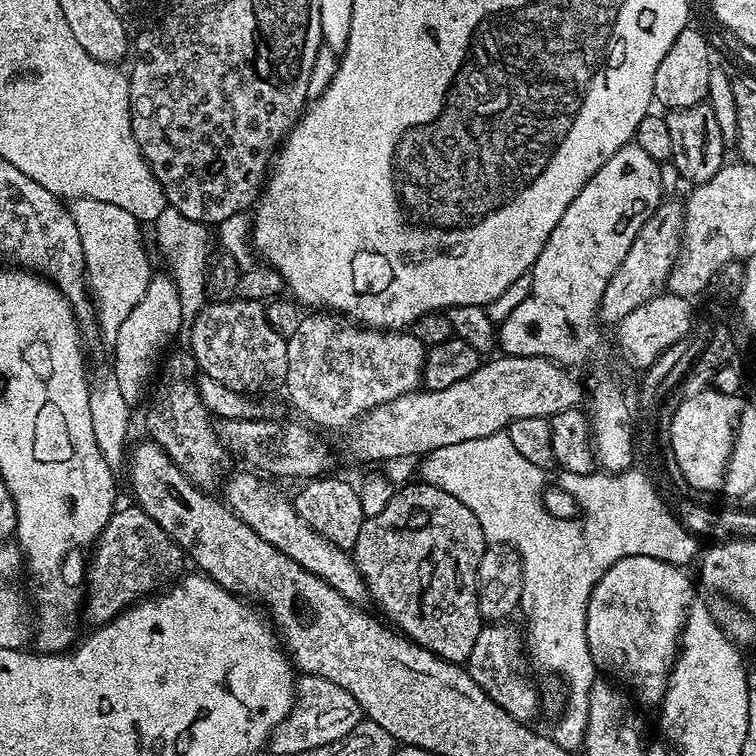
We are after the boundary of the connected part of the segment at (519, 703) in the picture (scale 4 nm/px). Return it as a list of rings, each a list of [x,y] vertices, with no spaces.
[[[492,622],[481,627],[478,642],[474,642],[474,650],[470,650],[466,667],[470,678],[474,678],[474,682],[482,686],[488,697],[498,702],[498,706],[502,706],[506,714],[510,714],[510,718],[532,722],[540,712],[540,696],[536,693],[535,686],[524,677],[523,658],[526,656],[525,653],[524,656],[522,654],[522,636],[521,633],[519,636],[510,625],[508,622]]]

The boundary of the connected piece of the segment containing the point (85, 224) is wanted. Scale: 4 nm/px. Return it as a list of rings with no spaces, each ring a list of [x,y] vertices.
[[[94,198],[71,201],[70,211],[74,218],[74,226],[78,228],[78,238],[82,238],[84,271],[88,277],[90,295],[95,304],[96,328],[104,336],[106,343],[112,344],[122,322],[130,318],[130,310],[134,310],[134,306],[142,302],[142,294],[146,294],[146,286],[150,286],[154,275],[154,269],[148,265],[144,238],[140,234],[142,224],[134,218],[134,214],[126,214],[122,206],[110,206],[110,202],[98,202]]]

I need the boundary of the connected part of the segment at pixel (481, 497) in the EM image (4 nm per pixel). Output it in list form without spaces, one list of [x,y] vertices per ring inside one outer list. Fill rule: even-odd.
[[[507,431],[495,432],[486,438],[470,438],[470,442],[454,442],[454,446],[442,446],[438,450],[429,452],[423,457],[418,464],[418,476],[425,484],[433,484],[442,490],[446,490],[446,494],[454,494],[454,498],[458,498],[458,502],[462,502],[462,506],[468,507],[474,514],[474,518],[478,518],[478,526],[482,526],[482,534],[488,544],[510,544],[512,549],[520,555],[522,561],[522,598],[520,599],[519,611],[528,615],[528,636],[526,632],[527,643],[532,646],[532,656],[530,658],[536,662],[537,666],[544,672],[553,672],[556,676],[564,679],[564,684],[568,687],[568,705],[564,708],[564,717],[560,720],[560,725],[550,732],[552,739],[558,742],[558,746],[570,748],[573,750],[583,749],[584,735],[586,734],[586,722],[588,721],[588,695],[592,689],[592,685],[598,679],[598,669],[596,663],[590,658],[590,646],[586,642],[586,610],[588,609],[588,599],[594,587],[602,578],[602,574],[606,574],[606,570],[610,566],[614,566],[614,562],[618,562],[622,558],[630,558],[631,556],[645,556],[646,558],[658,558],[664,560],[667,564],[675,564],[677,566],[688,566],[688,563],[695,561],[698,556],[697,537],[692,535],[682,525],[674,515],[673,509],[668,509],[664,505],[662,497],[656,493],[656,488],[652,485],[652,480],[644,472],[639,472],[639,467],[633,466],[623,472],[609,472],[607,470],[593,470],[590,474],[579,477],[578,484],[580,488],[575,489],[576,502],[582,515],[574,520],[563,520],[562,518],[554,518],[554,514],[550,514],[544,509],[544,489],[546,487],[545,469],[534,466],[534,462],[529,462],[526,458],[522,458],[522,454],[518,454],[514,442],[510,442]]]

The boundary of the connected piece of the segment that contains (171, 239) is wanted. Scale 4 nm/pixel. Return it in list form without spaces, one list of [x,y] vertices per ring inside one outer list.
[[[169,207],[164,208],[162,214],[158,214],[154,228],[156,228],[156,244],[160,247],[165,262],[168,263],[167,275],[172,277],[174,286],[178,290],[178,298],[182,302],[182,318],[185,325],[191,326],[196,321],[196,315],[202,311],[206,303],[204,291],[208,281],[210,263],[209,229]]]

